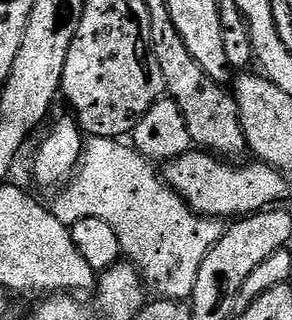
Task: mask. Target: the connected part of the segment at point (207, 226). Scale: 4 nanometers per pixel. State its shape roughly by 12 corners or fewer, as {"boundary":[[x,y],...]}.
{"boundary":[[93,136],[50,211],[98,219],[157,297],[191,297],[223,219]]}

